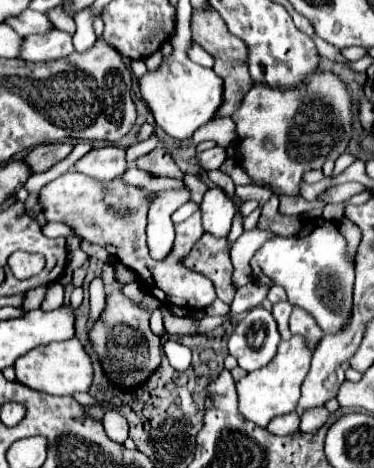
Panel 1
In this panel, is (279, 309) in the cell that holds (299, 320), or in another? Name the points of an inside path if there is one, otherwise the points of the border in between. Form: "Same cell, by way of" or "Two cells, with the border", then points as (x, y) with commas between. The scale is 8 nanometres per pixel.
Two cells, with the border (293, 306), (289, 318), (289, 328), (293, 334)

